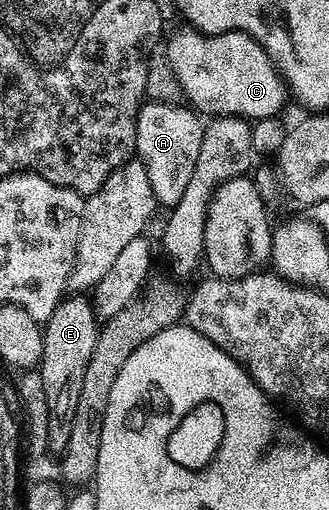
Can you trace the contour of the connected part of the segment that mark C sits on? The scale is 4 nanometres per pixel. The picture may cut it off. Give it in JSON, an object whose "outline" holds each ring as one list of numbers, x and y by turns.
{"outline":[[185,27,179,33,174,33,168,40,165,42,164,48,166,51,166,59,169,61,172,71,176,75,176,79,180,83,182,88,183,96,185,100,189,102,191,106,199,114,202,115,239,115,247,119,259,119,259,118,275,118,278,112,282,109,282,103,288,99,288,90,287,86,283,81,282,76,280,75,278,69,275,68,275,63,273,59,266,53,264,47,256,41,256,39,250,37,246,33,241,33,237,31,203,31,193,27]]}

